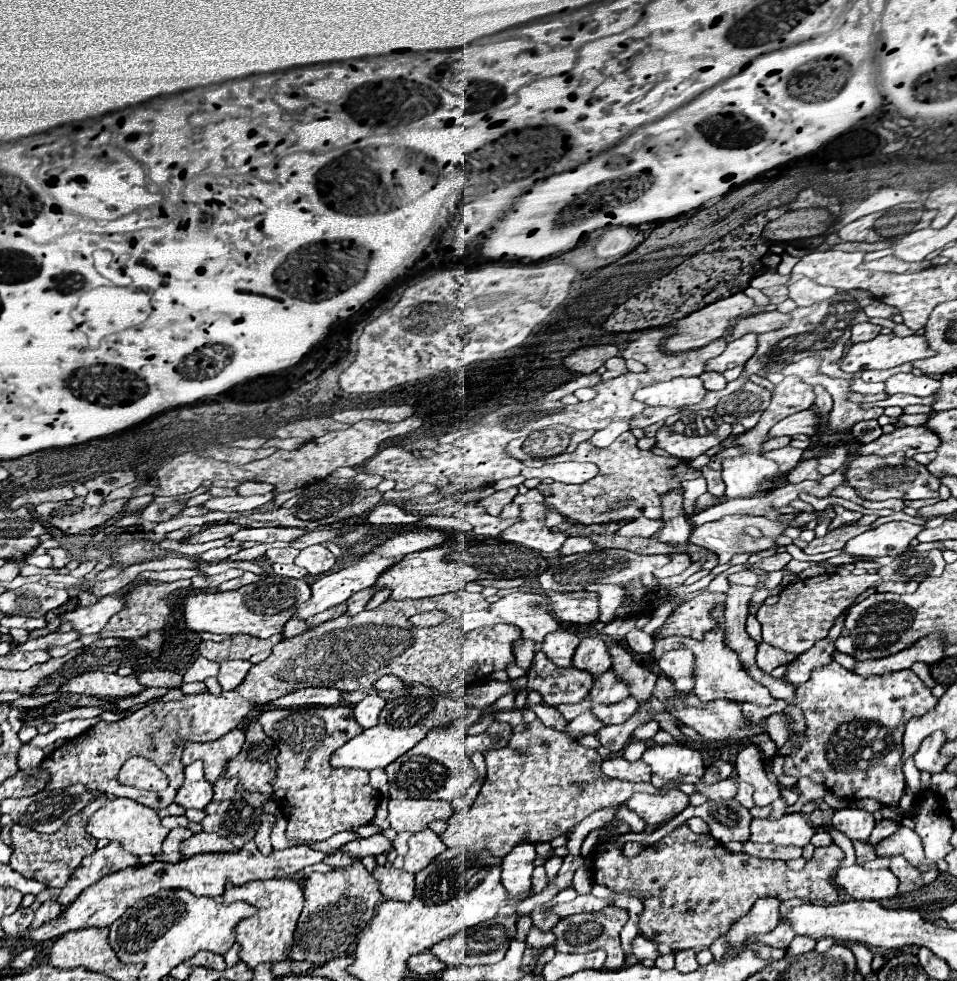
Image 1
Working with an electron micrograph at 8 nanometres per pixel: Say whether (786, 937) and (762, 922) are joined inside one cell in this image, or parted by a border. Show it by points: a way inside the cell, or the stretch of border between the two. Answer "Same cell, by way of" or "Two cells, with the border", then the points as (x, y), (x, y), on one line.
Two cells, with the border (745, 944), (745, 940), (747, 940), (749, 936), (755, 934), (769, 933), (770, 931), (773, 931), (780, 923)

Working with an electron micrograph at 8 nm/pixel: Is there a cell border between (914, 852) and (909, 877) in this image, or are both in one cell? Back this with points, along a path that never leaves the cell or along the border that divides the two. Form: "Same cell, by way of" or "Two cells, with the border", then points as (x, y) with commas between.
Two cells, with the border (890, 858), (892, 858), (894, 855), (903, 855), (912, 865), (914, 865), (914, 867), (921, 869), (923, 872), (927, 872), (929, 870), (938, 870)

